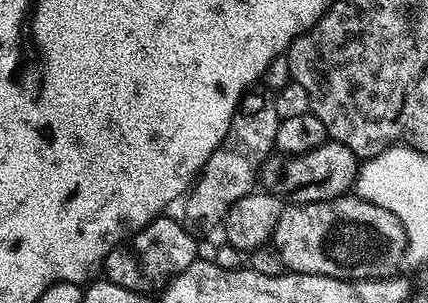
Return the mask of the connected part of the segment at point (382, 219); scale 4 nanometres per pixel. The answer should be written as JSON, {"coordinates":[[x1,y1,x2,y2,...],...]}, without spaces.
{"coordinates":[[357,195,313,201,307,205,287,204,280,215,280,223,276,223,272,244,278,249,282,264,289,272,328,275,349,281,395,276,401,270,398,268,403,268,406,256,406,232,400,219,396,219,392,211,384,211,384,207,376,207]]}

